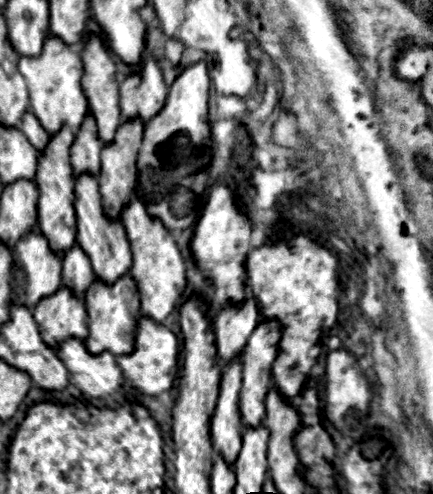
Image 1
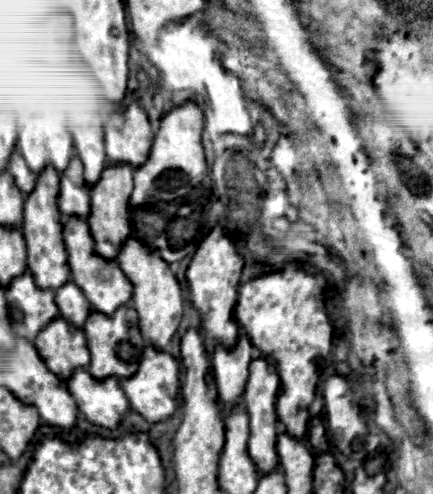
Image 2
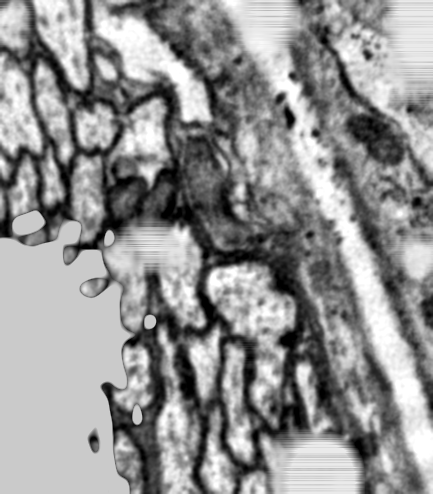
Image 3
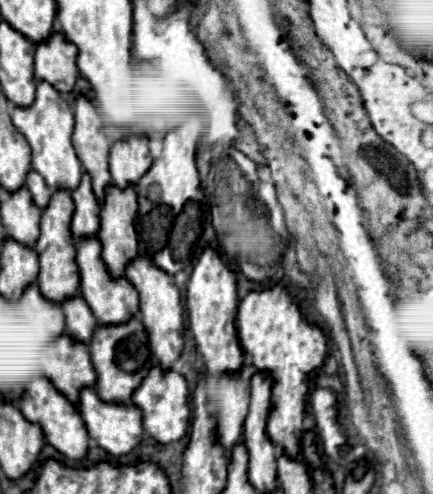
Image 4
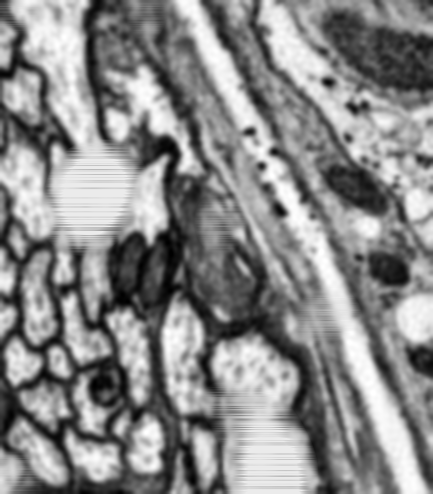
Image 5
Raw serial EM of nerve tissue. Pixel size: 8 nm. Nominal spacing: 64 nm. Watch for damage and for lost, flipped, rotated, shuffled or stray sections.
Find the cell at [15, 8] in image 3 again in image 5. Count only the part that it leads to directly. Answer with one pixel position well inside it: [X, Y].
[21, 95]

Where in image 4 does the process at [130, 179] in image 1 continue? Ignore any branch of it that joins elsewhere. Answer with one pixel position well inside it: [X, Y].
[117, 233]

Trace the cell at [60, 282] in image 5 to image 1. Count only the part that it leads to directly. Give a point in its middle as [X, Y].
[86, 150]

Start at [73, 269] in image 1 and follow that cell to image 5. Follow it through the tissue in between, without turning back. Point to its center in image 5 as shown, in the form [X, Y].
[59, 368]

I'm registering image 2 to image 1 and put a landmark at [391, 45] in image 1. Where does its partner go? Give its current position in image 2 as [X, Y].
[380, 65]

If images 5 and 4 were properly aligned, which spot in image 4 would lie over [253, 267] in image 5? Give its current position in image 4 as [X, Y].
[277, 232]

